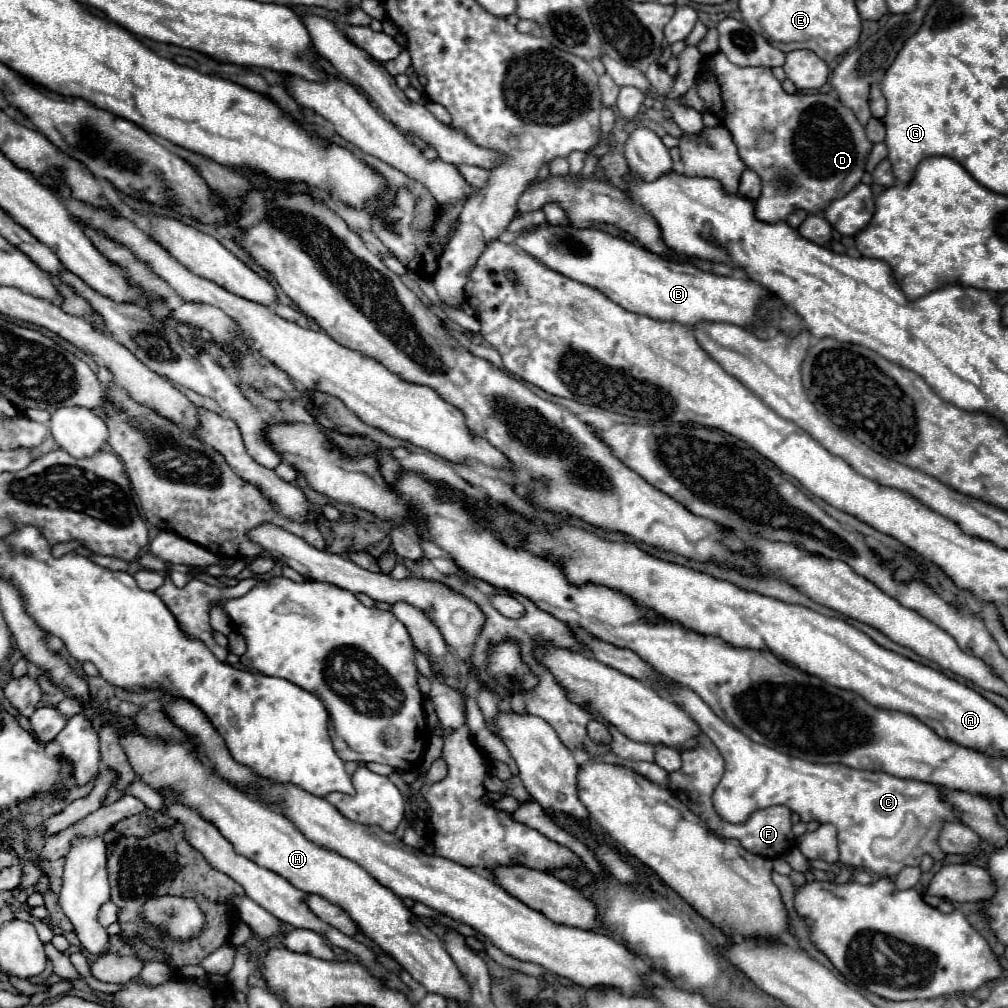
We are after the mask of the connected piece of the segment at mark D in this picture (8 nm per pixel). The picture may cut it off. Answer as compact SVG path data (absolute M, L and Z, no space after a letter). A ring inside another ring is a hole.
M717 53L715 57L709 57L703 63L699 95L721 119L721 123L731 131L733 141L739 147L739 157L763 181L763 191L755 201L755 215L759 217L759 221L785 221L797 209L805 209L807 213L819 215L839 197L843 181L845 193L849 193L861 183L873 143L867 139L865 129L855 119L853 111L843 107L835 95L827 93L789 95L773 77L771 69L763 67L739 69L737 65L731 65L731 61L723 57L723 53Z

